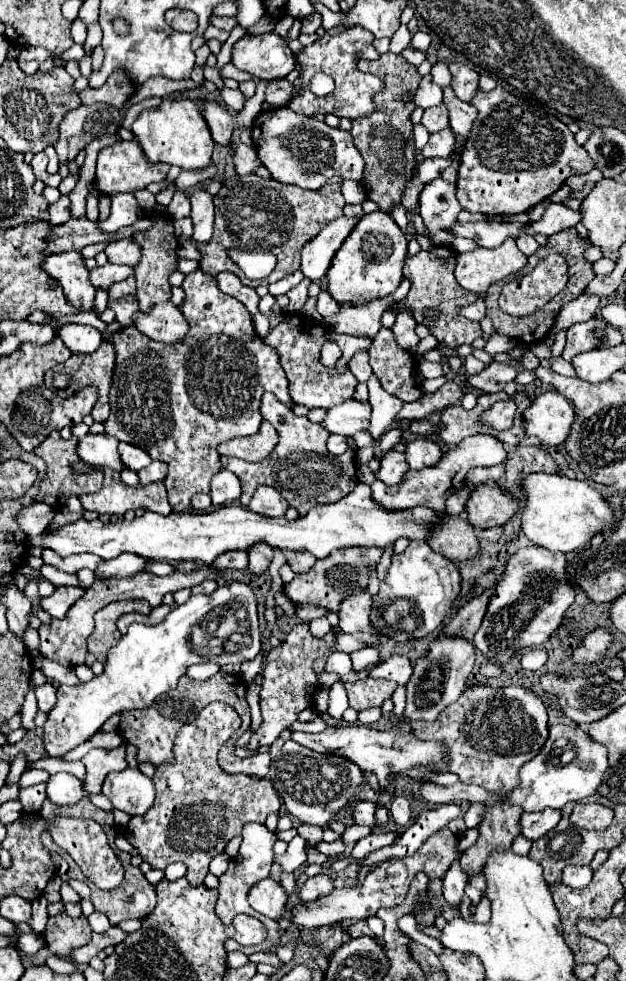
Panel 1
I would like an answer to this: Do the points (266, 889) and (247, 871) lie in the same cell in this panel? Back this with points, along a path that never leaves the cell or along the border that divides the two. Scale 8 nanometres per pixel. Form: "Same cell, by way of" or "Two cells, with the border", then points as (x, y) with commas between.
Two cells, with the border (261, 916), (259, 912), (257, 912), (249, 904), (248, 895), (251, 891), (251, 888), (255, 887), (255, 884), (258, 884), (261, 880), (270, 878)

